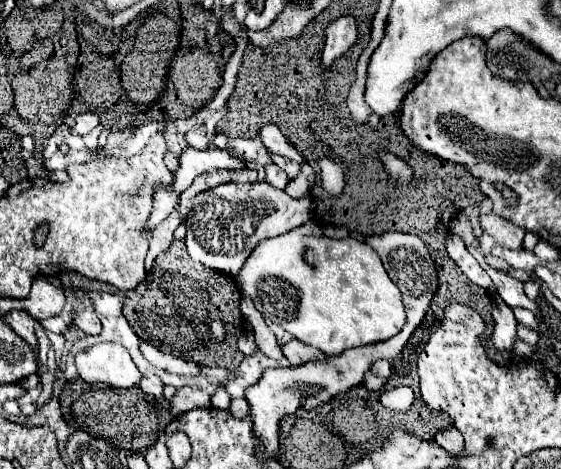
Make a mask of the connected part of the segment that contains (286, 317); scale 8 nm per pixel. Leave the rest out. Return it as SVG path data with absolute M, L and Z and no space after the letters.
M303 223L285 235L263 239L235 277L241 293L255 303L259 313L273 315L287 333L305 345L317 347L327 357L339 355L351 347L379 343L397 335L405 325L401 291L389 279L379 255L367 243L353 237L333 241L321 233L313 233L313 229L313 225L309 227L309 223Z

